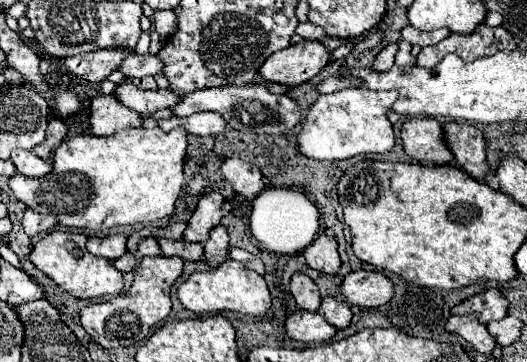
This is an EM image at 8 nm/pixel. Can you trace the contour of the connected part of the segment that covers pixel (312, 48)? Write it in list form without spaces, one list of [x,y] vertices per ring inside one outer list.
[[[302,40],[286,50],[274,52],[260,68],[260,74],[268,82],[296,86],[314,78],[328,62],[330,50],[322,42]]]

